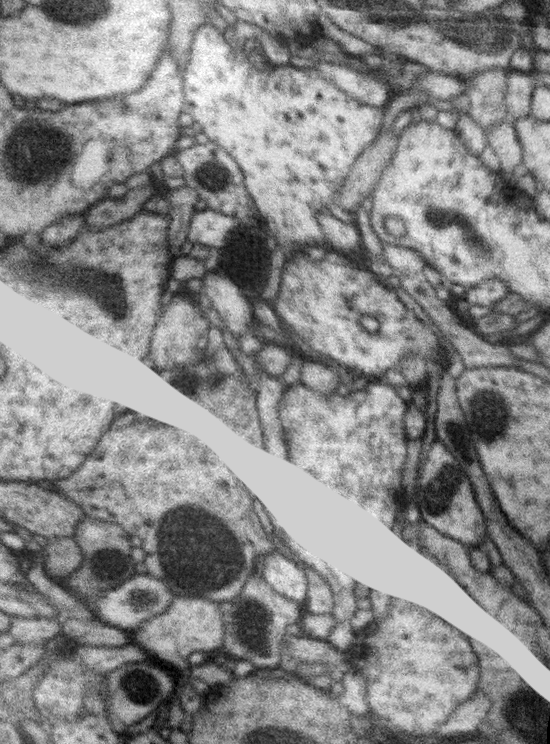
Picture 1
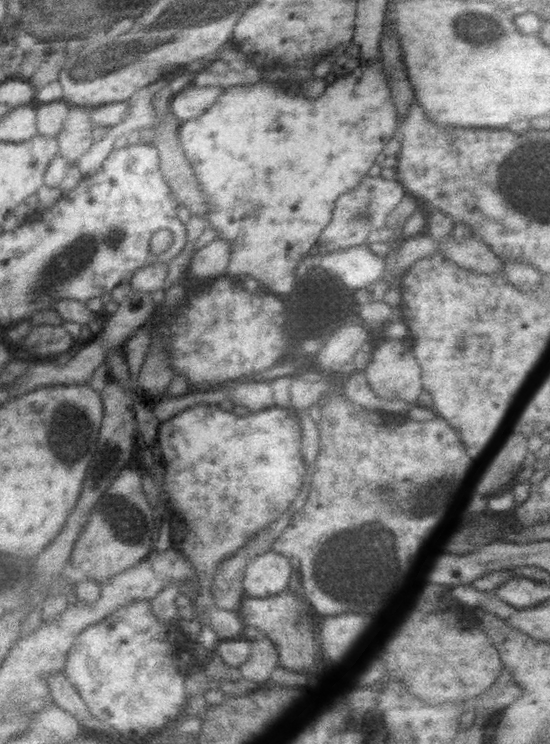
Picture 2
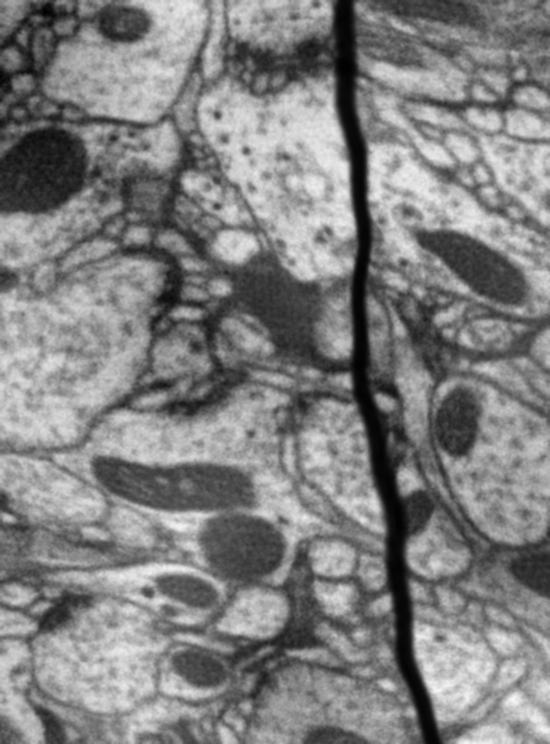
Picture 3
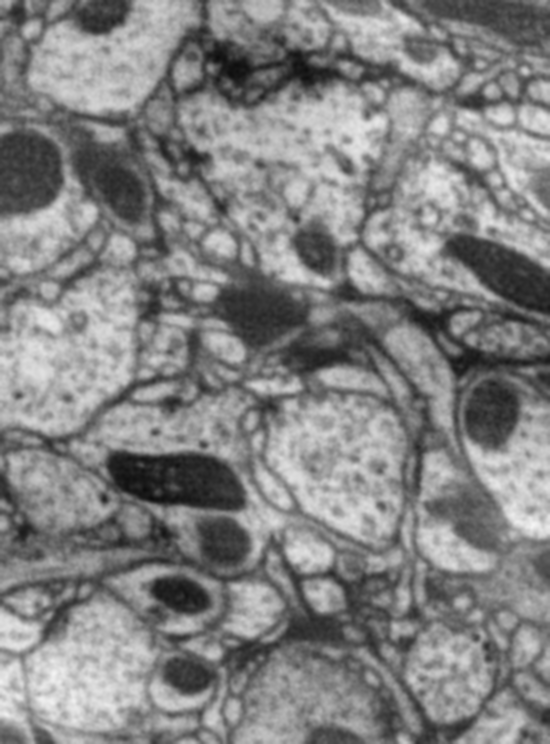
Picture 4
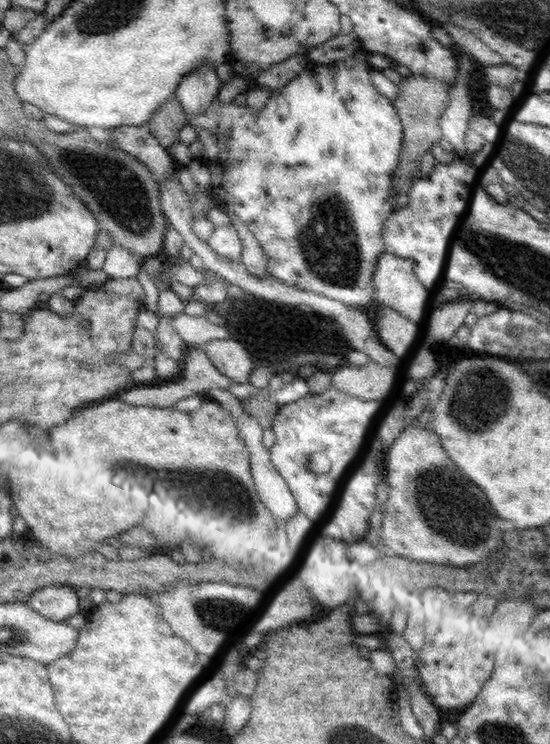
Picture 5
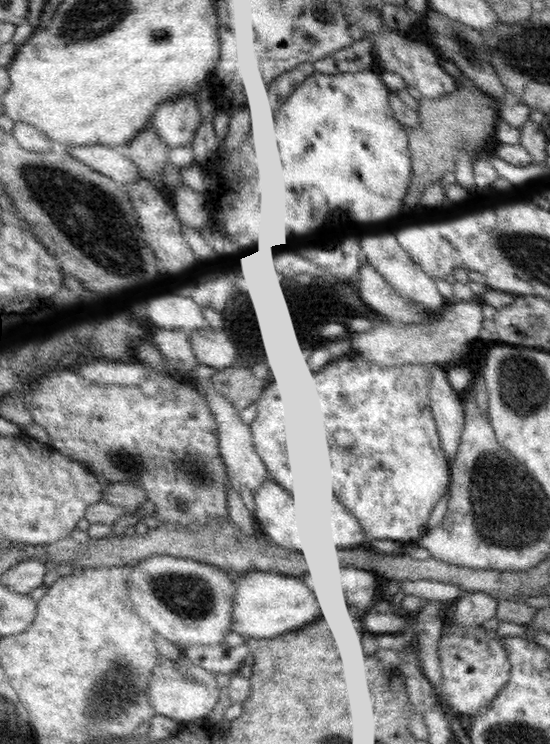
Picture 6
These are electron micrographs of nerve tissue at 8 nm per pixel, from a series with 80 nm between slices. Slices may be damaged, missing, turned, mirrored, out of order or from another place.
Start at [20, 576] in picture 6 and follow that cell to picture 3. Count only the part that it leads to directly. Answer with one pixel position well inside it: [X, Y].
[15, 594]

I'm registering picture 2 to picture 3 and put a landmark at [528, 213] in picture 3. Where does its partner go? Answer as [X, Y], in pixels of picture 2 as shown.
[10, 217]

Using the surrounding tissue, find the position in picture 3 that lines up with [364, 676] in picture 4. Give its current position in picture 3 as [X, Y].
[383, 683]

